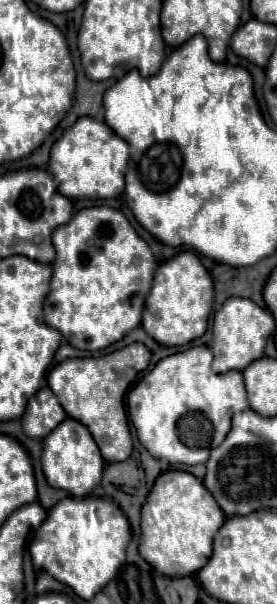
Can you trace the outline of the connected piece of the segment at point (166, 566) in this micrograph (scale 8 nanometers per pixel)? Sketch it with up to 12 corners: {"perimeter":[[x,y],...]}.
{"perimeter":[[163,472],[141,508],[143,560],[207,564],[225,514],[197,476]]}

